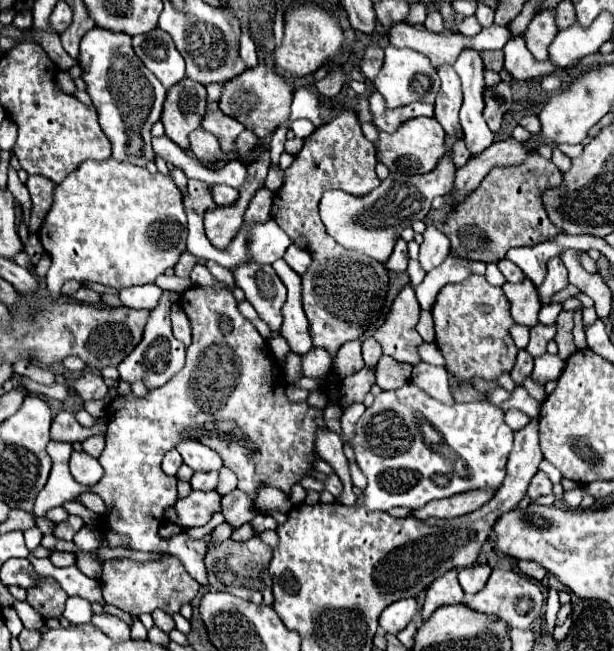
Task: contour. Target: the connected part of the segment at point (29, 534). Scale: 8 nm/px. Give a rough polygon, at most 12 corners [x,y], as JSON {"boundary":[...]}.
{"boundary":[[36,526],[24,531],[26,547],[33,551],[40,545],[42,532]]}

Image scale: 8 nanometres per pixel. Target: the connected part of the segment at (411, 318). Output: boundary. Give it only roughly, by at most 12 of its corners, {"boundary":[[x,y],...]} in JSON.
{"boundary":[[406,286],[374,332],[382,352],[418,364],[420,306]]}

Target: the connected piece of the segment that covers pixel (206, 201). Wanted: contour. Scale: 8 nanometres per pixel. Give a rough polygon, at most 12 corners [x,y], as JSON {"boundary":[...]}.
{"boundary":[[188,180],[184,206],[204,214],[216,208],[208,184]]}

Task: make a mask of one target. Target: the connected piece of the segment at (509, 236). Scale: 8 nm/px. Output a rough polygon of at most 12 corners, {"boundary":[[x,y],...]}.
{"boundary":[[532,154],[490,170],[438,228],[498,262],[562,234],[542,202],[562,172]]}

